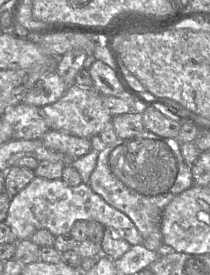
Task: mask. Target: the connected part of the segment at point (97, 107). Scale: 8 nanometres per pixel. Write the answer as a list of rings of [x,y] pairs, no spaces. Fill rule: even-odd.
[[[77,84],[69,85],[64,95],[55,103],[41,107],[41,116],[50,130],[95,140],[99,145],[99,134],[111,125],[113,116],[104,107],[103,95],[94,88],[84,88]]]

